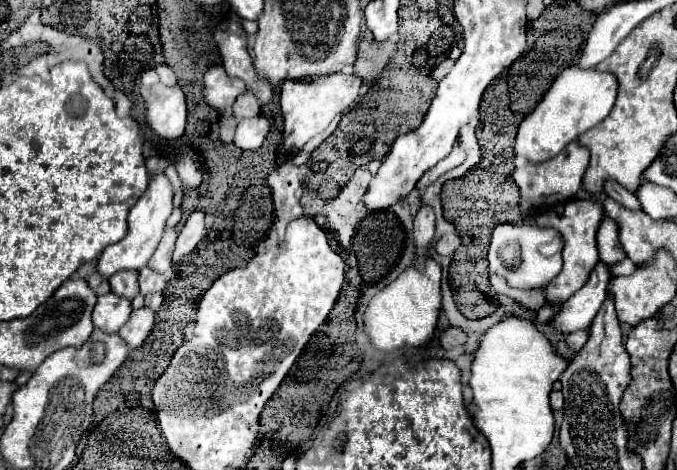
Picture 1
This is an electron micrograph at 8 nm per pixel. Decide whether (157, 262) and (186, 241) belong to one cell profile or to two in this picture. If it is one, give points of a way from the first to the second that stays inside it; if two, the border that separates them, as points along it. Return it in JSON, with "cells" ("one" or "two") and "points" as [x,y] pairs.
{"cells":"two","points":[[174,264],[172,256],[175,248],[175,243],[178,237],[179,229]]}

